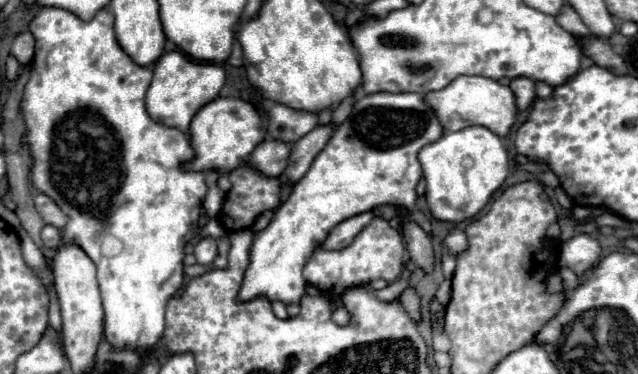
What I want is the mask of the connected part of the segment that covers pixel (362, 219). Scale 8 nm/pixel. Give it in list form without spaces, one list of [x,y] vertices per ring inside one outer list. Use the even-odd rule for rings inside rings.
[[[362,212],[362,214],[356,214],[356,216],[348,218],[348,220],[340,222],[340,224],[328,234],[328,238],[326,238],[326,242],[322,244],[322,248],[326,248],[326,250],[346,248],[346,246],[354,240],[354,236],[370,224],[372,218],[374,218],[374,212]]]

